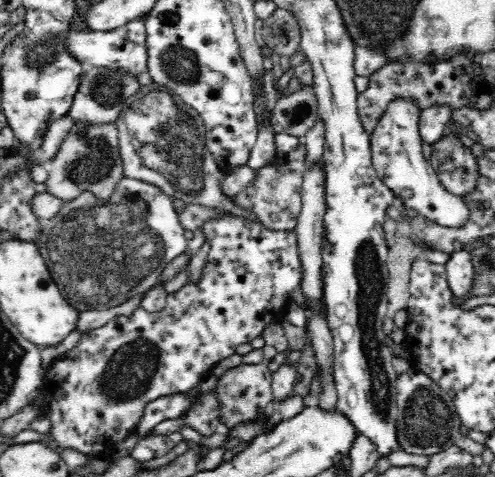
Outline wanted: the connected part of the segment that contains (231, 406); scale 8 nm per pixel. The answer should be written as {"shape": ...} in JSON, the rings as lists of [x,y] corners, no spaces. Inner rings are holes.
{"shape":[[[266,362],[260,364],[240,364],[232,367],[219,378],[216,397],[220,401],[220,423],[222,430],[229,430],[240,423],[252,422],[267,413],[273,402],[273,373]]]}

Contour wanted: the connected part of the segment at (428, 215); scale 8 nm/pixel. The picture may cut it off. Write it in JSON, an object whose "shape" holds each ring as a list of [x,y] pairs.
{"shape":[[[396,98],[396,100],[392,100],[388,104],[386,112],[377,122],[376,128],[370,133],[373,167],[376,169],[379,179],[394,193],[397,203],[402,203],[407,208],[413,208],[420,216],[428,221],[433,220],[440,226],[462,228],[468,222],[468,218],[470,218],[470,209],[468,209],[466,201],[444,188],[432,165],[422,155],[423,140],[418,128],[421,110],[422,108],[419,107],[419,104],[413,98]]]}

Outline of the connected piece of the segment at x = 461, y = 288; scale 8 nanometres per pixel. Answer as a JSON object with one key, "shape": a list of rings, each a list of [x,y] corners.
{"shape":[[[459,248],[450,254],[449,261],[444,266],[448,287],[454,297],[462,298],[470,295],[473,290],[475,273],[469,250]]]}

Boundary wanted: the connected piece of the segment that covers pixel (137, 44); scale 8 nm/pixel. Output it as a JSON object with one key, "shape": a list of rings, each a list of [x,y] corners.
{"shape":[[[132,21],[111,31],[69,31],[58,36],[68,54],[78,59],[84,66],[109,68],[116,72],[125,72],[138,78],[147,69],[145,21]]]}

